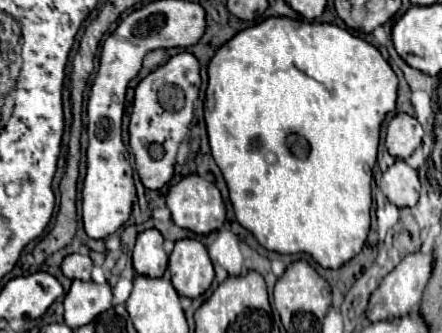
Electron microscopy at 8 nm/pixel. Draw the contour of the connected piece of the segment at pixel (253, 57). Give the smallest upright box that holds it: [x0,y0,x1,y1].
[205,16,397,268]

